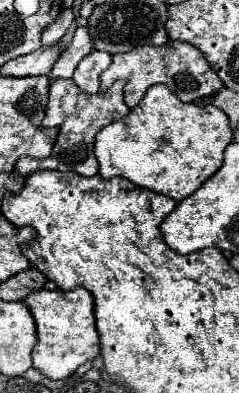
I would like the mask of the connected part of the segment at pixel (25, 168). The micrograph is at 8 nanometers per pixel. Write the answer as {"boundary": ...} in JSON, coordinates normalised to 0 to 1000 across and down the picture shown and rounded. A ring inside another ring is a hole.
{"boundary":[[[234,204],[209,219],[209,249],[192,265],[192,295],[176,305],[184,326],[251,326],[218,392],[184,407],[142,407],[142,402],[84,402],[67,412],[67,438],[84,448],[126,448],[151,433],[310,433],[343,448],[393,448],[410,443],[410,412],[402,397],[385,387],[393,377],[393,346],[452,321],[477,305],[510,305],[519,295],[536,295],[544,275],[519,265],[510,249],[510,224],[519,209],[477,209],[477,219],[460,219],[435,239],[351,239],[343,229],[318,224],[318,214],[301,204]]]}

